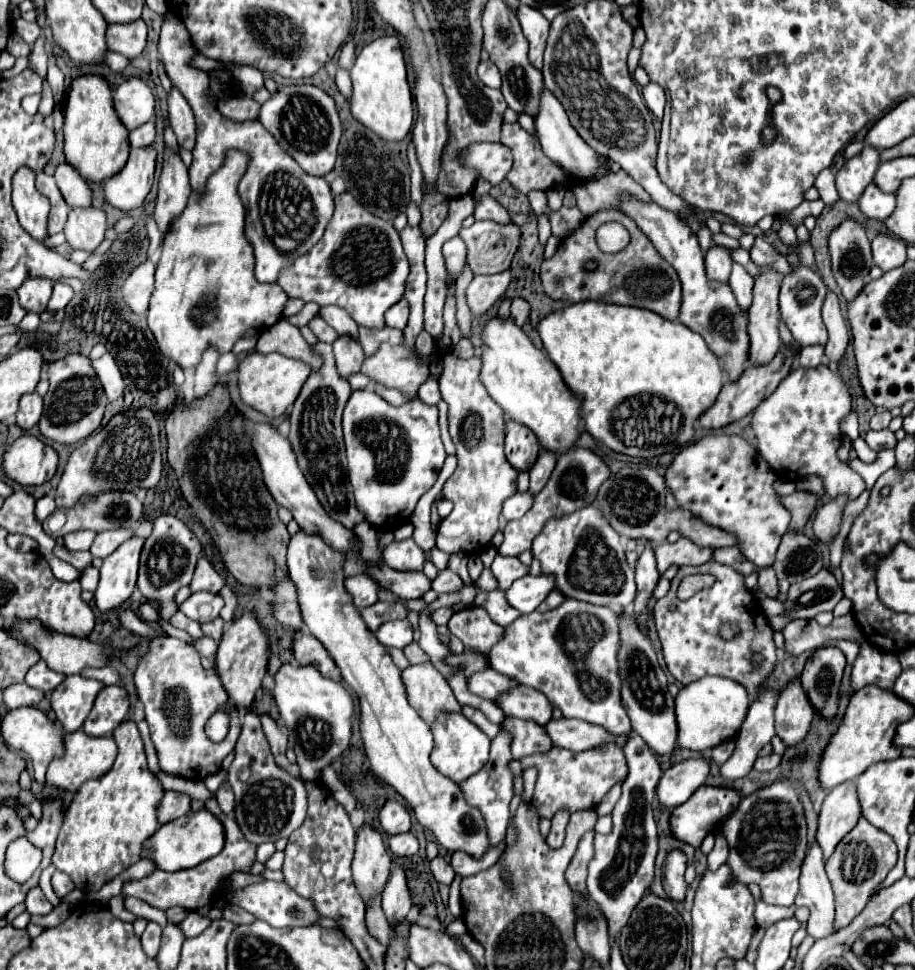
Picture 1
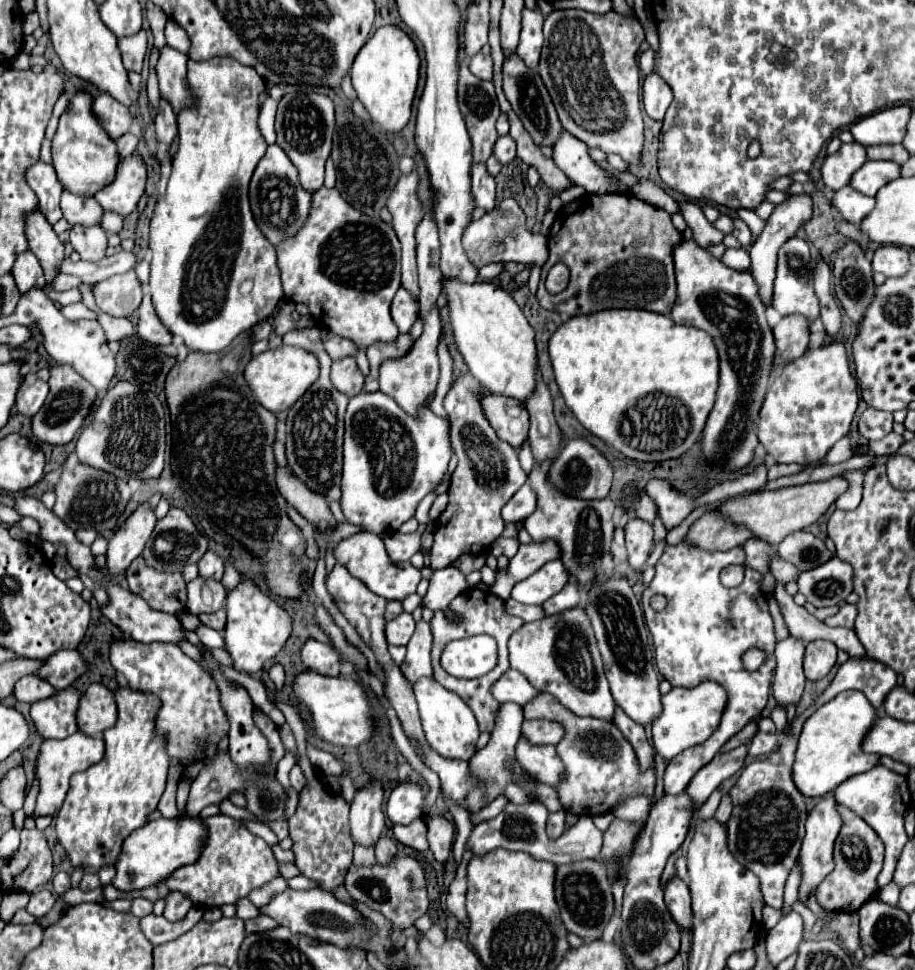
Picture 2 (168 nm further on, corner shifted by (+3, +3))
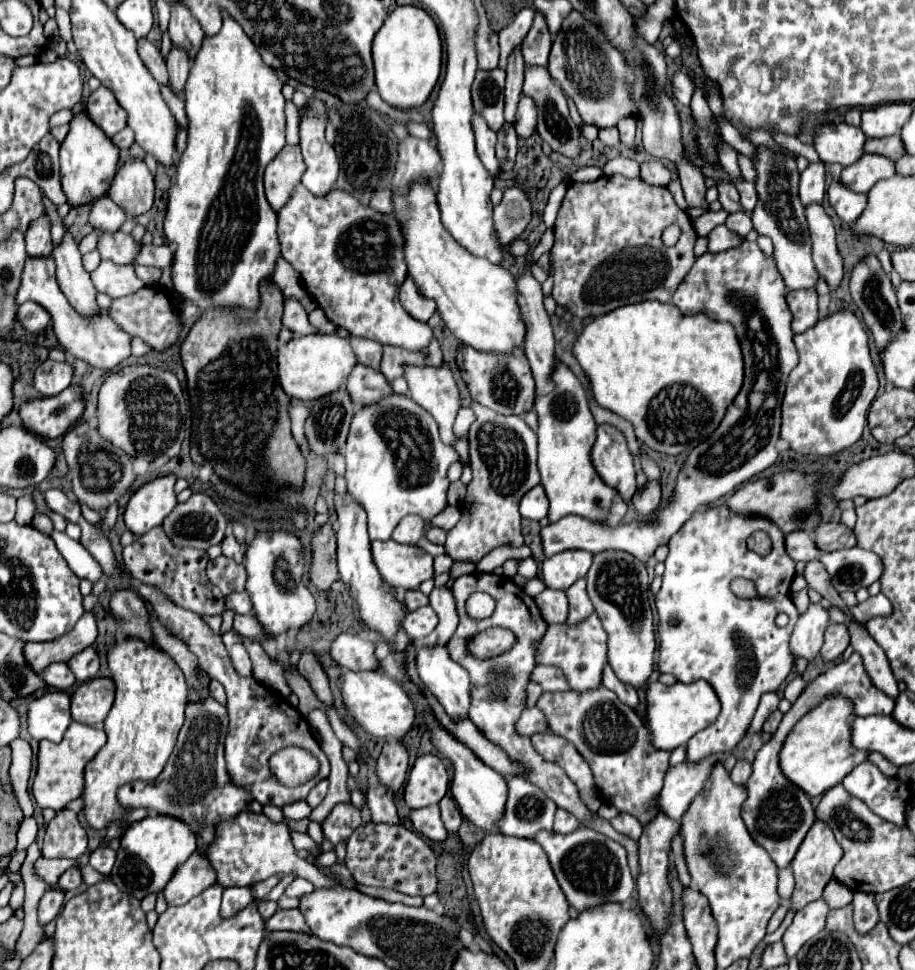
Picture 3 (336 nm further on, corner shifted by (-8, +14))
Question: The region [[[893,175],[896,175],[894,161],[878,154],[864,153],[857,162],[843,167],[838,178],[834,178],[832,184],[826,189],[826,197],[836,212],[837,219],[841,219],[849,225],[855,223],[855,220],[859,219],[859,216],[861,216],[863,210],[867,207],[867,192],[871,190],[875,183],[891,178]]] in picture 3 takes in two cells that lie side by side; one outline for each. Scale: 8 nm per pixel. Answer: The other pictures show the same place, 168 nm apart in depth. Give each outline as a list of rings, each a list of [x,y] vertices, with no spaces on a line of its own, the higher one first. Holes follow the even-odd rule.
[[[864,153],[857,162],[843,167],[838,180],[851,191],[867,195],[875,183],[893,175],[896,175],[894,161],[878,154]]]
[[[834,178],[832,184],[826,189],[826,197],[836,212],[837,219],[841,219],[849,225],[855,223],[855,220],[859,219],[867,207],[866,194],[851,191],[838,178]]]

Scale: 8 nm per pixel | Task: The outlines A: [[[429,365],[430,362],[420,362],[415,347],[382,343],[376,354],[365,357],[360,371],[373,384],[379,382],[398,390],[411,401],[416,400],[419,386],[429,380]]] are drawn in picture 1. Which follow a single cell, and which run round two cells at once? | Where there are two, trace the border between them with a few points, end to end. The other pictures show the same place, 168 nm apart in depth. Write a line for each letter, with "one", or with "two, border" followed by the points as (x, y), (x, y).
A: one

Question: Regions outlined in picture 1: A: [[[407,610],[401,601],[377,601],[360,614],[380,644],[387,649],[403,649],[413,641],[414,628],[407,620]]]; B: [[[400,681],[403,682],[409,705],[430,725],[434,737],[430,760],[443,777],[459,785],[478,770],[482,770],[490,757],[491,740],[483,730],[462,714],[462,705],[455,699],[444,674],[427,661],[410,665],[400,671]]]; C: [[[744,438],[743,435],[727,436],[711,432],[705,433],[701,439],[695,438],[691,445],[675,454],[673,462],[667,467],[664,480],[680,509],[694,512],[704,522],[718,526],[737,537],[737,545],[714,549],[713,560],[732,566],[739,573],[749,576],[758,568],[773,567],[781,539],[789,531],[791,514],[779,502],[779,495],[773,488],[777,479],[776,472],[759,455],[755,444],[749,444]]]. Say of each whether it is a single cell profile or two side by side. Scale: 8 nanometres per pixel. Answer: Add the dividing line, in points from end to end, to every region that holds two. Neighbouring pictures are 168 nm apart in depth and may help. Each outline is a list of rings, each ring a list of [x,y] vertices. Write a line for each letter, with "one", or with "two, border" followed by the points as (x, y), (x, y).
A: two, border (406, 619), (387, 620), (373, 632)
B: two, border (460, 711), (441, 710), (430, 724)
C: two, border (738, 544), (740, 551), (757, 569)

